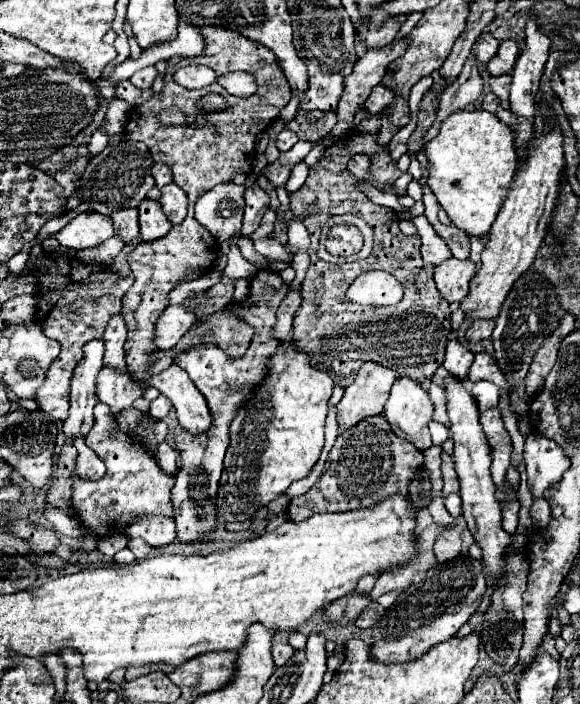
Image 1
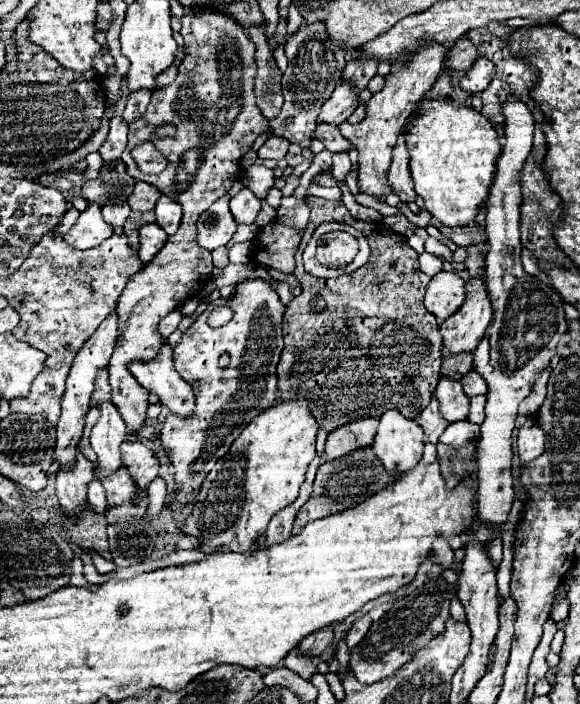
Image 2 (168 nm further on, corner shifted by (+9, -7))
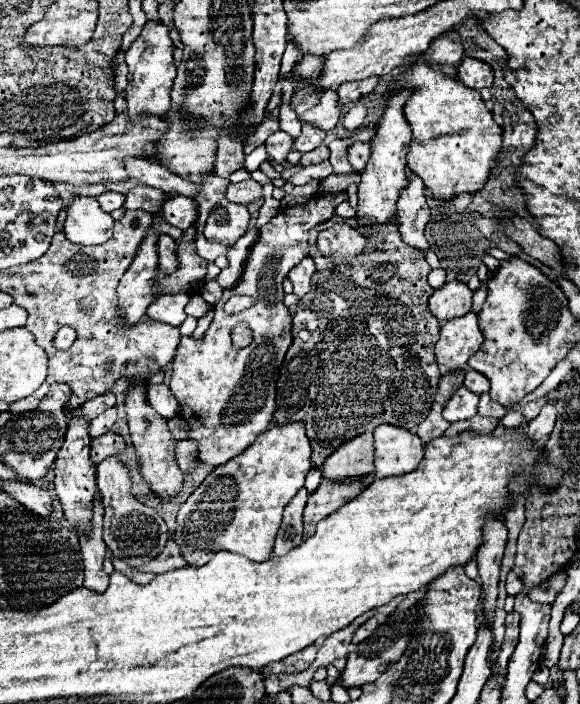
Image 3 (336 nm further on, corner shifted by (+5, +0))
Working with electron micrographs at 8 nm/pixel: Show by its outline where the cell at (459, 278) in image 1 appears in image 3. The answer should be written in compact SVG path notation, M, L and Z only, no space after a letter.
M453 280L433 292L429 298L429 308L437 320L451 320L465 316L471 310L471 298L473 292L467 288L467 284Z

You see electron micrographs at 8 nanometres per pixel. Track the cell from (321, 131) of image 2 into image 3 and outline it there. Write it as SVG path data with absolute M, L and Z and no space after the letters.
M357 142L349 148L349 162L351 162L353 170L357 170L357 172L365 170L365 164L369 160L369 148L371 148L369 142Z

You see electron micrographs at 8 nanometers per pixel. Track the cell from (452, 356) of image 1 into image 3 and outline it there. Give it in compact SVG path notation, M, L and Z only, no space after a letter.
M461 386L451 400L445 402L445 408L443 408L443 418L447 422L459 422L459 420L469 420L477 414L477 402L479 402L479 396L469 392L465 386Z

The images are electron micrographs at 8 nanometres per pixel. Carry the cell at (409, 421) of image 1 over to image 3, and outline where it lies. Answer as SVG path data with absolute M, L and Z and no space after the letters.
M391 424L375 430L375 478L409 474L421 460L423 444L409 430Z

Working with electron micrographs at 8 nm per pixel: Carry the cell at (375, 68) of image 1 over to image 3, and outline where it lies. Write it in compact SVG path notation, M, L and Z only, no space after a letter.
M327 90L323 92L317 106L313 106L311 110L299 116L299 122L313 124L315 128L321 128L321 130L331 130L335 128L339 118L341 118L341 108L337 104L337 94L333 90Z

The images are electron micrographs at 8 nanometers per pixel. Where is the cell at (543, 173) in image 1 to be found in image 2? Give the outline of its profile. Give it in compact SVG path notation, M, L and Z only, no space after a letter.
M469 277L465 283L465 303L441 325L441 337L449 353L475 351L493 317L485 277Z

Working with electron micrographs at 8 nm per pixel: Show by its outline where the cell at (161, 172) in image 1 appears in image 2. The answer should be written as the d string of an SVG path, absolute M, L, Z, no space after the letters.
M137 181L133 193L129 195L129 205L133 211L151 211L155 207L159 195L161 193L157 191L157 187L143 183L143 181Z

